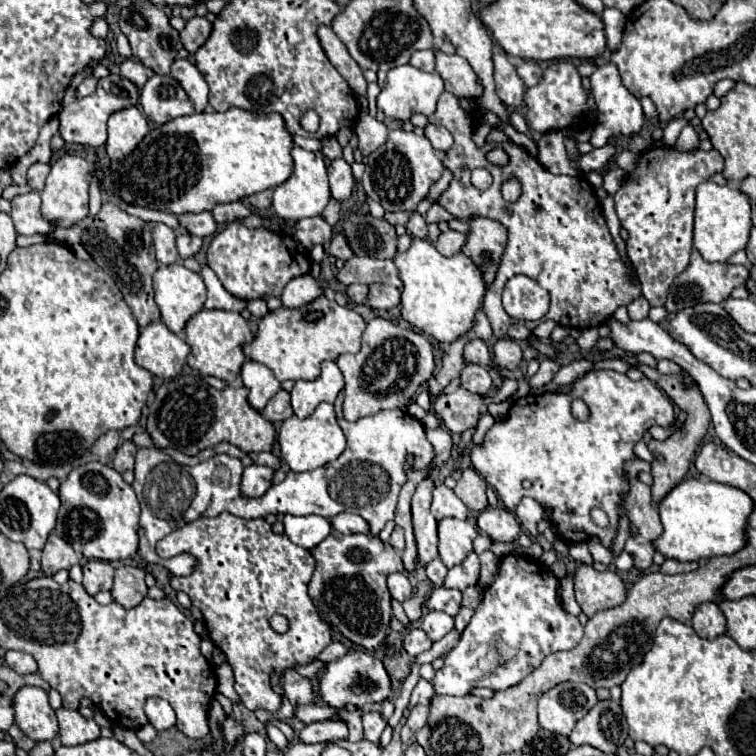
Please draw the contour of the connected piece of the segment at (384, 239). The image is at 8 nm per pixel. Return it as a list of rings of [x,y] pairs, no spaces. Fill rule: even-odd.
[[[350,214],[342,224],[348,242],[356,256],[372,256],[372,258],[394,258],[396,256],[396,232],[394,226],[384,218],[374,218],[370,214]]]

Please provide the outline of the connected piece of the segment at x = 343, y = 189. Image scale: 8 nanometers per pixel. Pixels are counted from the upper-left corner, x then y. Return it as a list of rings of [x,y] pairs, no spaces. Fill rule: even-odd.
[[[344,158],[332,160],[328,164],[328,178],[330,178],[330,190],[332,190],[334,200],[338,200],[338,202],[348,200],[352,190],[354,190],[354,186],[356,186],[356,180],[352,176],[350,164]]]

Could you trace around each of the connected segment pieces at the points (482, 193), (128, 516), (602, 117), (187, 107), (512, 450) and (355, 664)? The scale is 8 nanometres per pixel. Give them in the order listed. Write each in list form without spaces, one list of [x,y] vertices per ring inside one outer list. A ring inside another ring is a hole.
[[[444,92],[438,100],[436,112],[428,118],[432,124],[446,126],[454,136],[454,146],[446,152],[444,166],[454,172],[450,186],[442,192],[438,204],[444,206],[458,220],[466,220],[470,214],[486,216],[502,222],[508,228],[508,244],[502,254],[500,268],[494,282],[486,290],[482,310],[490,320],[496,338],[504,338],[512,319],[502,310],[502,290],[504,284],[516,276],[526,274],[540,282],[550,294],[548,320],[564,328],[592,328],[604,324],[618,306],[626,306],[630,300],[640,296],[640,288],[628,282],[628,270],[622,264],[616,244],[608,232],[606,220],[602,216],[600,202],[590,184],[576,176],[554,176],[550,174],[534,156],[516,144],[484,144],[476,148],[472,142],[474,114],[464,112],[458,106],[458,98]],[[492,148],[502,148],[508,154],[506,166],[492,164],[486,154]],[[474,168],[486,168],[494,182],[488,190],[478,190],[470,182],[470,172]],[[508,176],[516,176],[522,184],[522,196],[510,204],[500,194],[500,182]]]
[[[88,462],[70,472],[70,476],[60,484],[58,490],[60,496],[60,512],[56,522],[56,534],[62,540],[68,540],[76,552],[82,552],[86,558],[98,558],[98,560],[124,560],[138,552],[138,516],[140,516],[140,504],[136,500],[136,494],[130,484],[124,482],[122,474],[116,472],[110,464],[100,462]]]
[[[614,64],[598,66],[596,72],[590,76],[590,82],[592,82],[592,96],[594,96],[594,102],[598,108],[598,122],[596,122],[596,126],[592,130],[592,138],[590,138],[593,147],[604,146],[608,141],[608,136],[612,136],[612,134],[622,134],[622,136],[638,134],[644,126],[644,112],[642,112],[640,100],[634,98],[622,86],[622,80],[620,80],[620,74],[616,72],[616,66]]]
[[[156,74],[152,76],[144,88],[140,90],[140,104],[144,108],[144,114],[148,116],[148,120],[152,120],[156,126],[162,126],[174,118],[186,116],[186,114],[194,114],[194,104],[188,100],[188,94],[184,92],[184,88],[178,84],[176,78],[172,78],[170,74]]]
[[[592,370],[584,378],[576,380],[568,392],[544,392],[544,394],[528,394],[518,398],[506,418],[498,420],[484,436],[482,444],[474,444],[470,450],[470,458],[478,474],[498,492],[502,504],[514,512],[520,498],[530,496],[548,512],[550,524],[566,546],[588,542],[592,536],[600,538],[602,546],[612,550],[614,538],[618,534],[618,520],[620,520],[620,506],[624,496],[630,492],[630,480],[624,472],[624,464],[636,460],[634,446],[642,440],[644,432],[652,426],[672,426],[674,424],[674,406],[670,398],[648,378],[638,382],[630,380],[626,374],[618,374],[614,370]],[[574,398],[582,398],[590,408],[588,422],[580,422],[572,416],[570,404]],[[522,480],[530,480],[532,486],[528,490],[522,488]],[[592,508],[602,508],[608,518],[610,526],[600,528],[590,520]]]
[[[350,650],[346,656],[326,664],[320,686],[318,686],[318,694],[330,706],[354,704],[358,708],[366,708],[370,704],[388,700],[388,696],[392,694],[392,682],[378,656],[374,656],[368,650]]]

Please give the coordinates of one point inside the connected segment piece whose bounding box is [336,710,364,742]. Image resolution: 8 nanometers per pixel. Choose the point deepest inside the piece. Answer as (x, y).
(354, 719)

